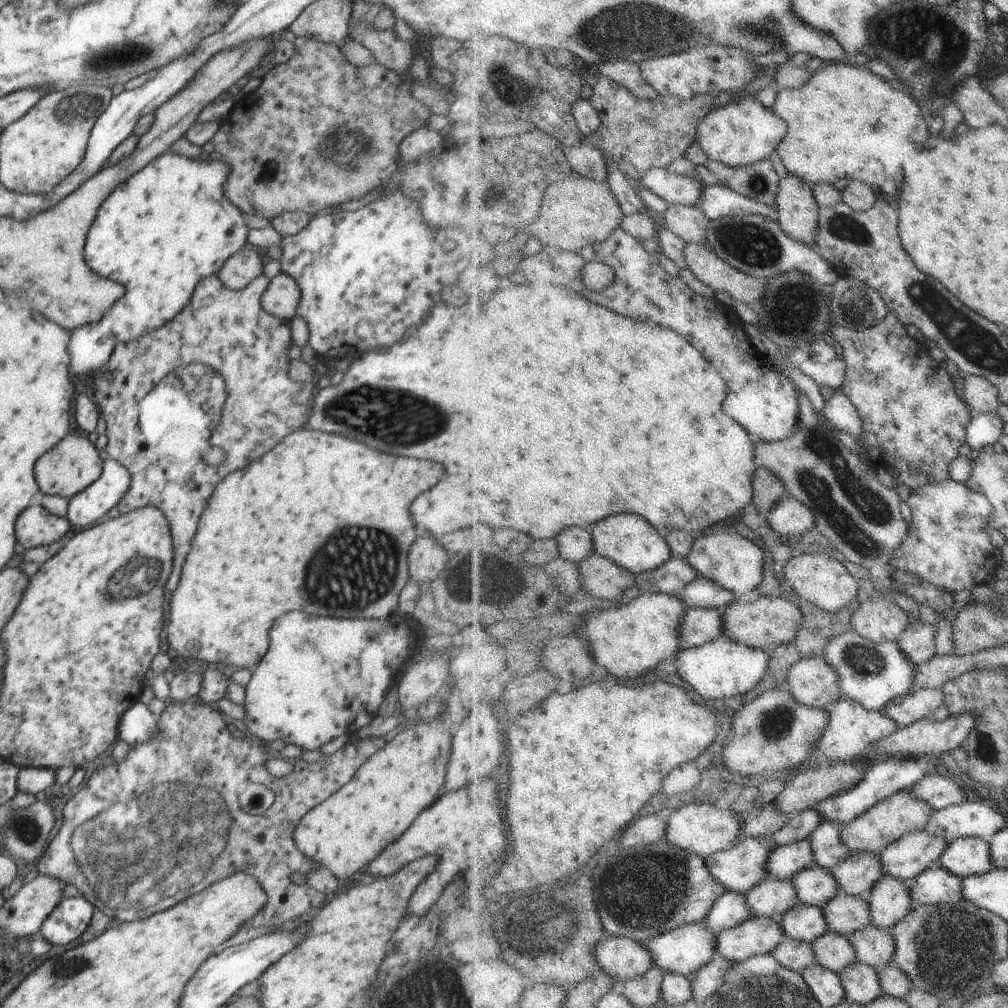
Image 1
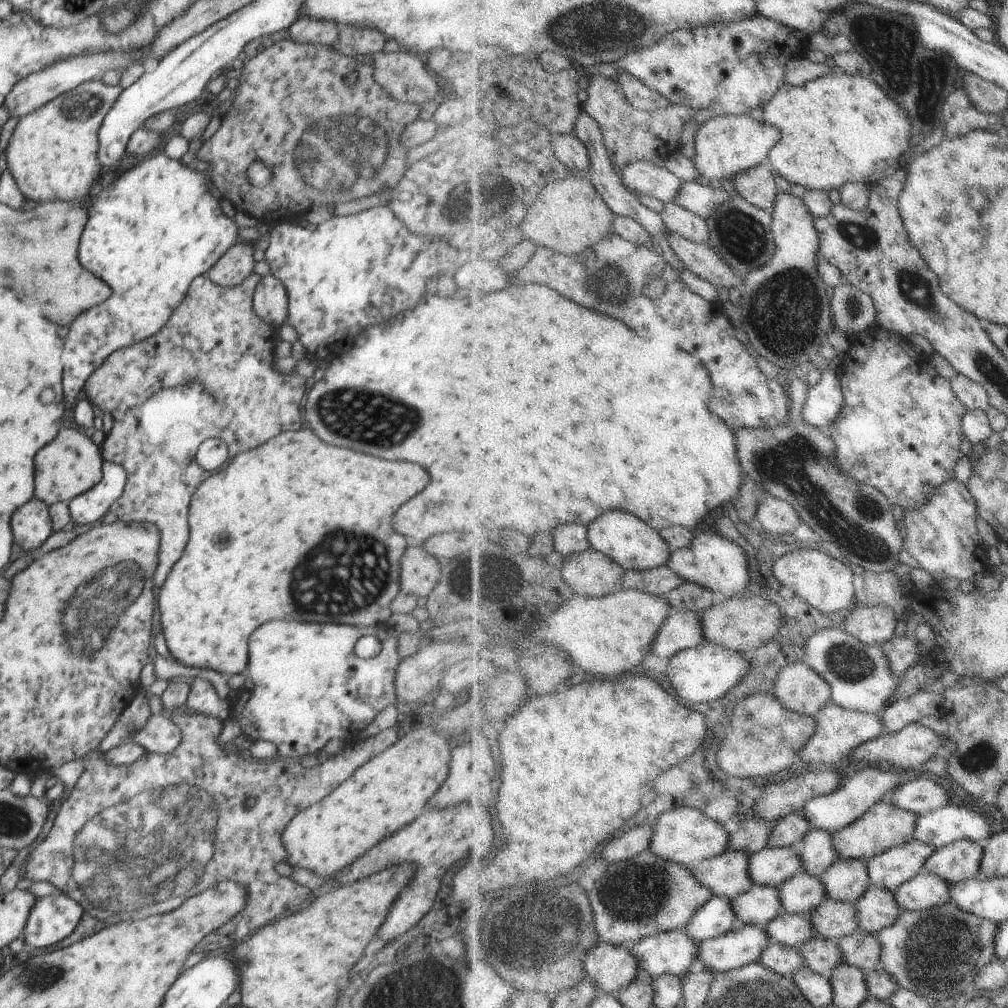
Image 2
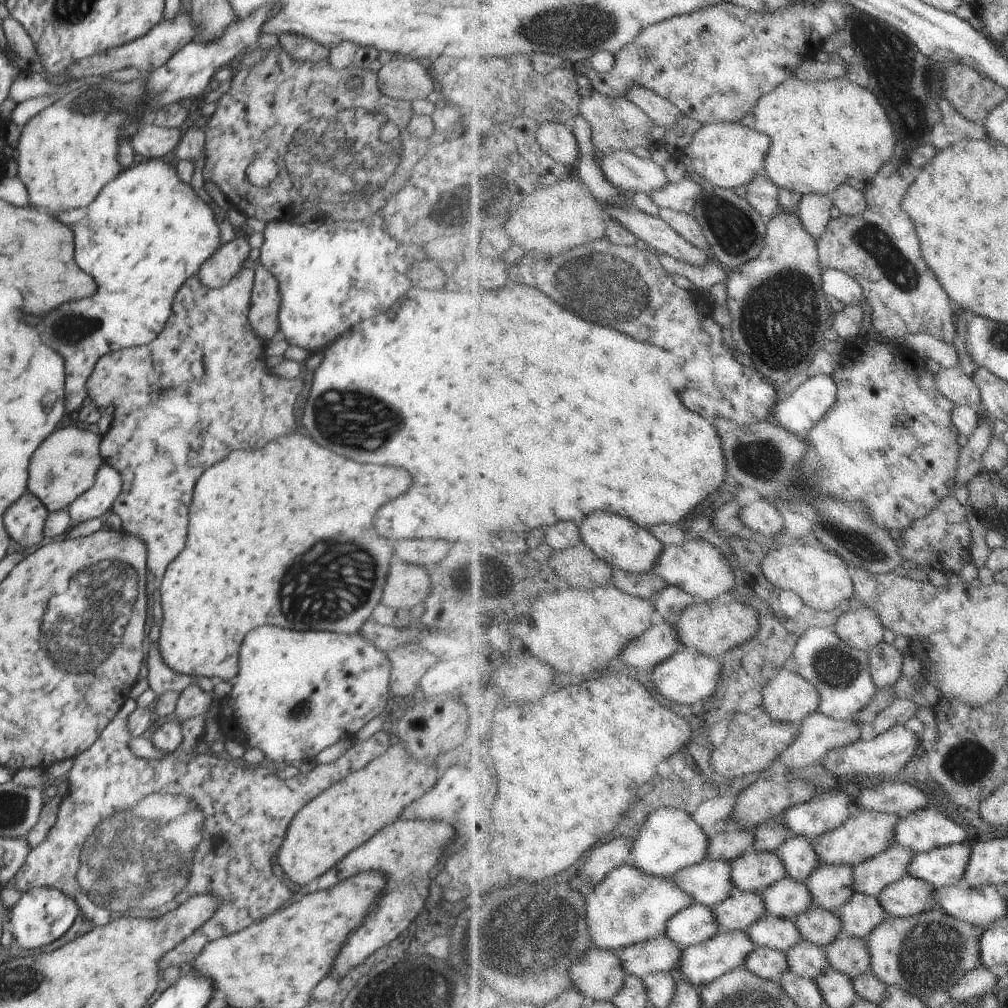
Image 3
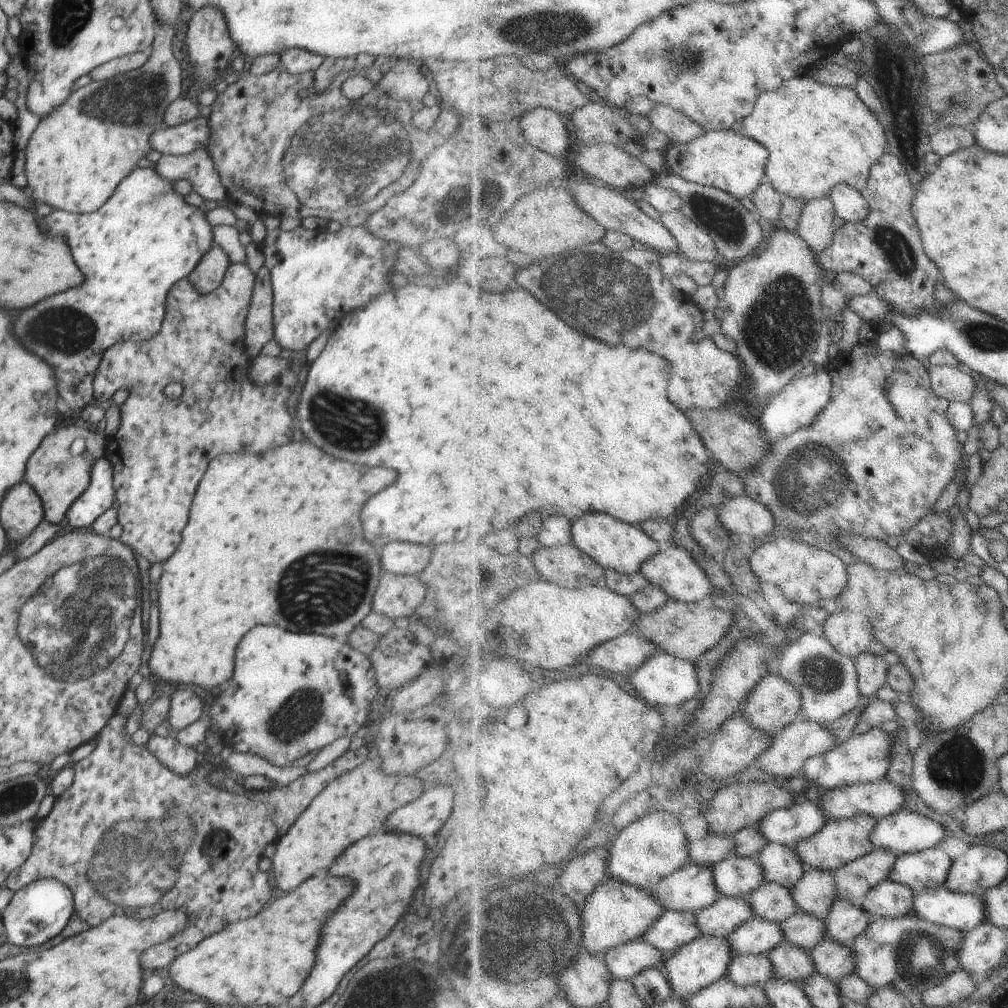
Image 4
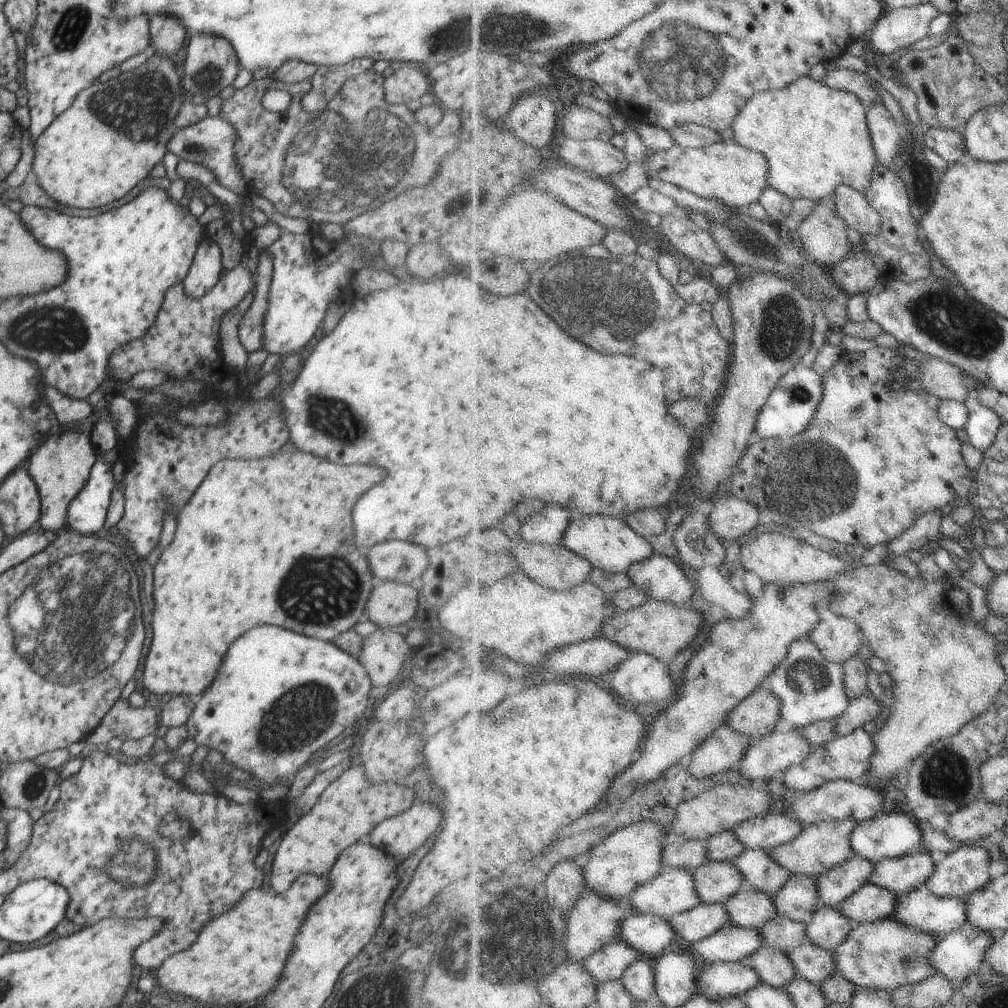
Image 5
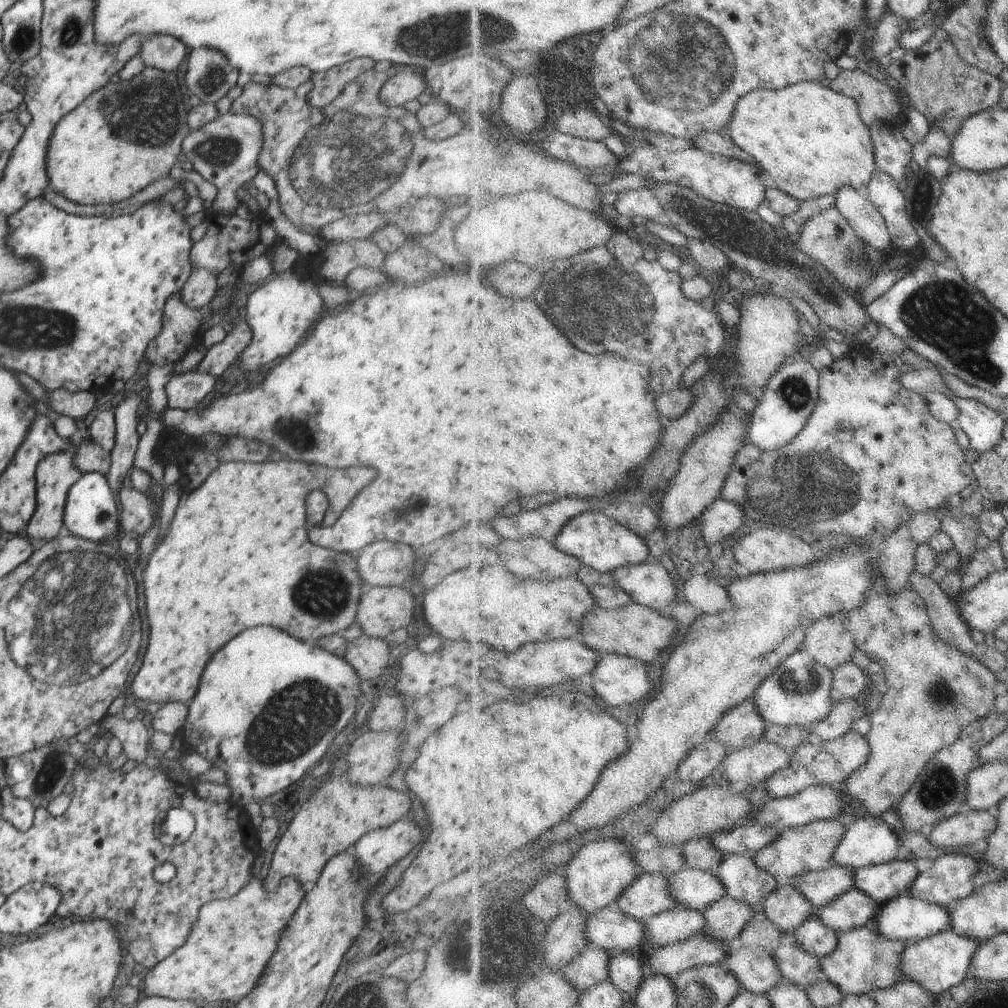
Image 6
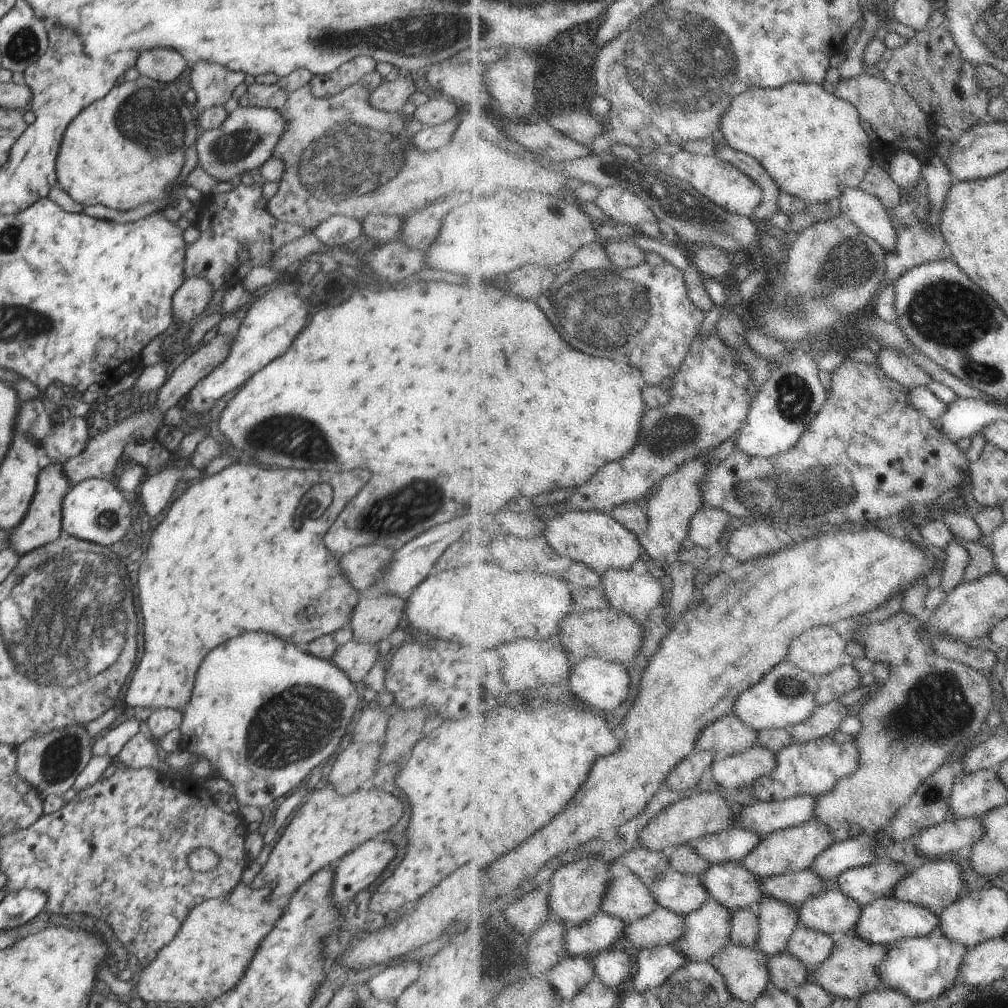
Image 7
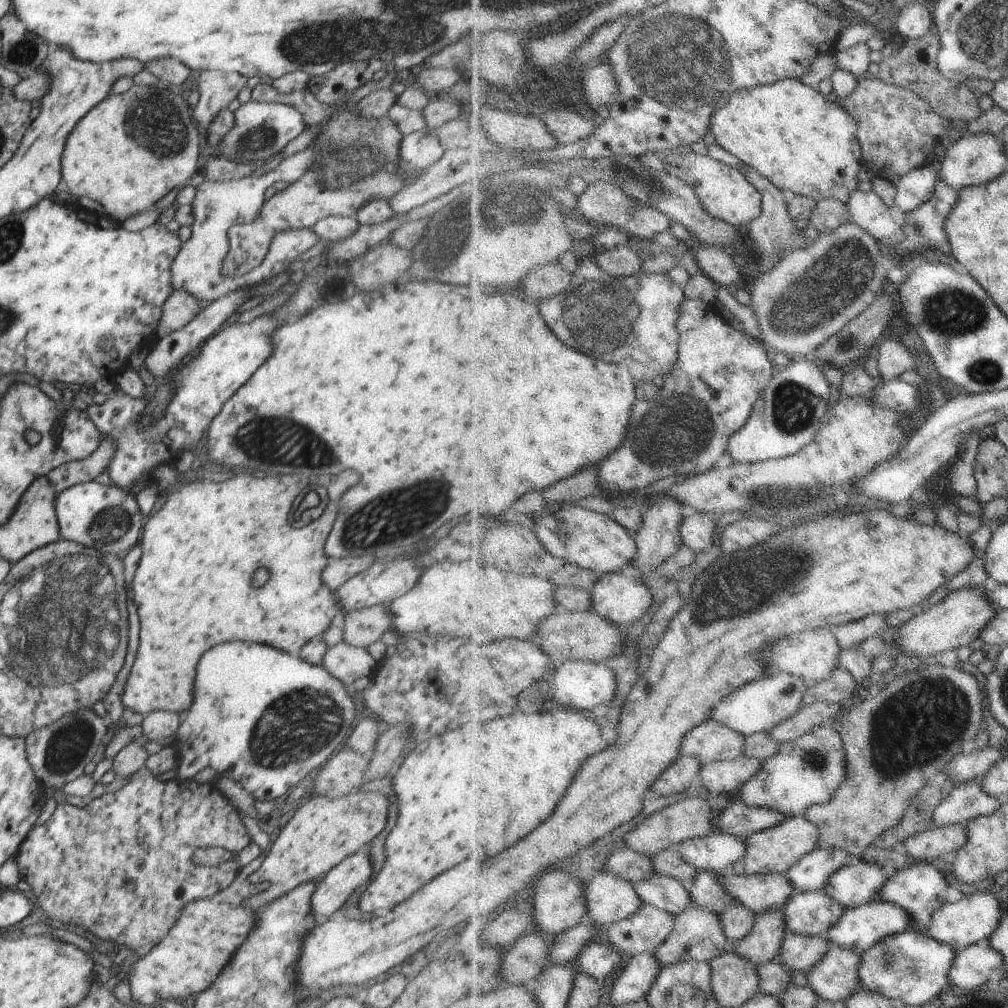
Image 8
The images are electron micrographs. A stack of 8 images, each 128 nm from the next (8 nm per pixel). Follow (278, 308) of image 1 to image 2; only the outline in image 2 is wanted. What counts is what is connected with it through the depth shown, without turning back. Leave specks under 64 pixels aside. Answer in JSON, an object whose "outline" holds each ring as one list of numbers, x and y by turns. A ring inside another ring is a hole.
{"outline":[[272,275,261,277,253,296,253,308,262,320,281,327,288,318,288,296,283,282]]}

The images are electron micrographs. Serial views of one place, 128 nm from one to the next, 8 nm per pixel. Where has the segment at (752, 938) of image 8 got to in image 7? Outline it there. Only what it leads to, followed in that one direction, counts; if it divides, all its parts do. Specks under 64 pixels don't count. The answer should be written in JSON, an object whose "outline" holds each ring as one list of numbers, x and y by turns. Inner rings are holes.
{"outline":[[766,897,757,907,762,920,762,940,759,948,772,958,789,950,791,939,802,925,799,907,786,900]]}

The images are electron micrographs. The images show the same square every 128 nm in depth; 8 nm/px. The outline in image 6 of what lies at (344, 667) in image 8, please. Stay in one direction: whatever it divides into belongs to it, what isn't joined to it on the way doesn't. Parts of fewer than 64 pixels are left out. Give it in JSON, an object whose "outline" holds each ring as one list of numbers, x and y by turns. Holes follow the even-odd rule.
{"outline":[[362,635,349,641,345,659,358,672,360,680,380,685,390,667,391,650,385,639]]}

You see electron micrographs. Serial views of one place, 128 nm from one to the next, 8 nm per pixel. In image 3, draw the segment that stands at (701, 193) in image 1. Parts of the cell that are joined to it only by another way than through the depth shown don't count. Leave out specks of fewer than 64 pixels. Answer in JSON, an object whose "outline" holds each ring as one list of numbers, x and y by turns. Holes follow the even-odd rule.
{"outline":[[629,150,602,155,602,168,608,180,622,192,645,192,649,195,664,190,671,181,664,167,653,159,644,159]]}

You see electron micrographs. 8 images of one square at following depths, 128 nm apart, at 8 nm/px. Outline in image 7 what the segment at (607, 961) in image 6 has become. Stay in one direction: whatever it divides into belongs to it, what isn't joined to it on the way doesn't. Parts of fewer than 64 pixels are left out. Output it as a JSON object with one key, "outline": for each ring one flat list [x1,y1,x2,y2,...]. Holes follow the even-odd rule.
{"outline":[[570,956,563,960,548,978,559,994,561,1002,573,1002,578,995,594,980,596,975,593,957]]}

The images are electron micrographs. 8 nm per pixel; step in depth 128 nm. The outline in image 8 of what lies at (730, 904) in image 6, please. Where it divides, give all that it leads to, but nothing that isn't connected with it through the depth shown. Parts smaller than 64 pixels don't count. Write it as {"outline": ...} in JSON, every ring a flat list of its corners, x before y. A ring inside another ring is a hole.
{"outline":[[692,907,676,918,677,927,674,934,656,951,664,967,691,960,712,964,713,960,728,950,728,936,722,926,721,914,716,914,708,908]]}

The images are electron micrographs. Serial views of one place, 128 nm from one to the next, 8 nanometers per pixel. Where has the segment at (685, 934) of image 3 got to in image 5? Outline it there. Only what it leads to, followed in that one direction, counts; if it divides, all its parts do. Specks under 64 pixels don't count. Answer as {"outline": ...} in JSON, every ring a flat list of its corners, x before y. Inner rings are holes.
{"outline":[[634,914,622,924,622,938,643,953,661,957,676,938,672,919,650,914]]}

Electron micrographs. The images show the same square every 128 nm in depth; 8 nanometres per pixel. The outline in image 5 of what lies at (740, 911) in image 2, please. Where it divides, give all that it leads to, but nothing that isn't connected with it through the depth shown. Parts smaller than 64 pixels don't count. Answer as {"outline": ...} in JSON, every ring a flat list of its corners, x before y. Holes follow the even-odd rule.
{"outline":[[702,903,672,918,676,938,682,945,695,944,712,938,714,934,718,934,722,928,732,923,733,917,726,903]]}

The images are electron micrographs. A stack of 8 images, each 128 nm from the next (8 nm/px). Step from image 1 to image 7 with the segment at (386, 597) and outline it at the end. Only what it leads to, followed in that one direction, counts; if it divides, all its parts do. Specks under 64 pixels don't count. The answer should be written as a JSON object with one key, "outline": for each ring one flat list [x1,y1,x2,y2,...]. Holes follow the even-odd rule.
{"outline":[[232,464,228,468,224,468,222,472,218,472,216,476,202,477,199,481,190,485,179,498,176,498,164,520,156,526,150,544,148,544,148,558,142,562,142,566,138,568,138,600,140,600,140,610,142,610,142,620,144,620,144,652,142,658,138,662,138,668,134,671,132,681,124,698,125,703,131,710,135,706,140,708,174,708,174,710,183,710,189,700,194,688,196,670,202,662,202,658,216,648,218,644,240,636,244,632,266,632,266,634,274,634,290,644,296,644,298,648,305,649,310,641,318,640,318,637,326,636,327,633,333,634,343,624,346,624,353,614,357,598,356,590,352,584,344,578,342,570,338,568,340,560,332,553,324,544,324,534,328,532,328,528,334,524,338,515,346,508,346,505,362,490,362,486,368,482,368,472,366,470,350,470,350,472,342,472,338,476,338,482,332,480,333,501,326,509,326,512,316,520,310,520,310,526,302,526,302,528,294,528,294,508,300,502,302,494,306,492,306,488,310,486,310,480,306,478,306,472,302,470,284,470,284,468,262,468,258,464]]}

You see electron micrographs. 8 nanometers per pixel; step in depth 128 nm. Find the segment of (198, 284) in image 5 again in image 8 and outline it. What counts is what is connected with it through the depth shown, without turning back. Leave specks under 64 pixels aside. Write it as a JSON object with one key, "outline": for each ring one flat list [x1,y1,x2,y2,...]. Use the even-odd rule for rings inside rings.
{"outline":[[182,288,175,290,164,303,162,316,158,322,157,336,154,340,180,330,193,318,196,318,201,311,199,304,200,301,194,298,190,292,186,292]]}

